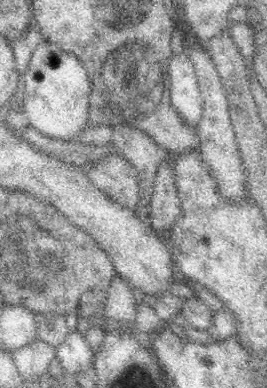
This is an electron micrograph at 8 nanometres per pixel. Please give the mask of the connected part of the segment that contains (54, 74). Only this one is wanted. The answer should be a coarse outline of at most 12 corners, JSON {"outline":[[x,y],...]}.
{"outline":[[42,39],[23,73],[30,127],[70,141],[83,129],[90,78]]}

